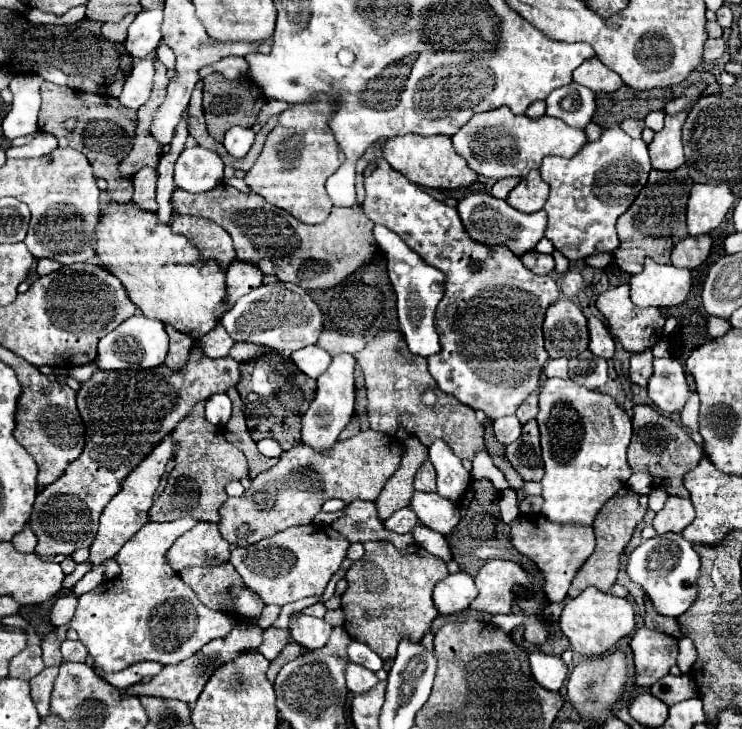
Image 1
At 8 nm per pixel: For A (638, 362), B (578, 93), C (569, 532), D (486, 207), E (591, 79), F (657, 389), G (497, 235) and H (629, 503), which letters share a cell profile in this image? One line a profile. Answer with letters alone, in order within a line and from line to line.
A
B
C
D G
E
F
H

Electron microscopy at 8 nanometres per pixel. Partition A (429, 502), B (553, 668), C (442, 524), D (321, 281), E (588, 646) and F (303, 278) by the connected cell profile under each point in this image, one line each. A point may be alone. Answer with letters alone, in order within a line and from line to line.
A C
B
D F
E

